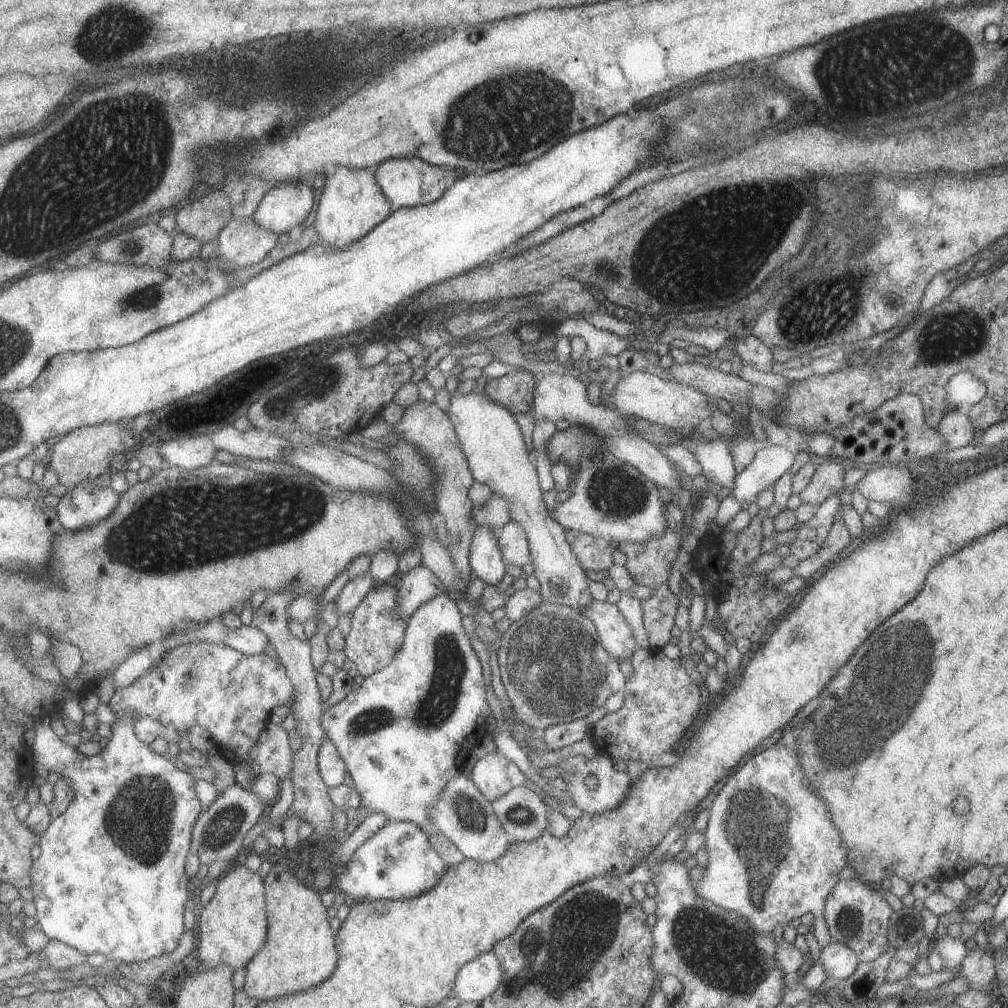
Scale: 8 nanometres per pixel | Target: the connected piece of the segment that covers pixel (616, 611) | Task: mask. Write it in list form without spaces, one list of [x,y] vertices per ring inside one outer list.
[[[594,599],[594,602],[581,613],[597,626],[601,643],[614,660],[631,660],[639,645],[634,638],[632,626],[620,612],[619,604]]]

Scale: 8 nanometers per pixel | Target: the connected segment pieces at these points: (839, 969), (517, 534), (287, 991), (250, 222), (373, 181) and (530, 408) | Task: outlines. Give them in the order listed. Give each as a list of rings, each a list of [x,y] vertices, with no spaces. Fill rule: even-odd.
[[[832,942],[826,948],[820,949],[819,962],[822,963],[828,977],[838,978],[838,980],[844,982],[845,979],[856,972],[860,960],[848,944]]]
[[[512,520],[500,529],[500,540],[508,563],[519,567],[534,564],[529,533],[518,520]]]
[[[276,856],[273,868],[266,878],[266,888],[269,897],[269,939],[265,947],[256,955],[256,958],[247,966],[246,985],[244,988],[252,998],[260,1002],[275,1000],[282,996],[300,994],[306,990],[316,988],[318,984],[324,984],[334,976],[341,962],[341,949],[337,943],[338,935],[334,934],[328,906],[320,892],[313,886],[309,872],[287,856]]]
[[[234,218],[221,232],[219,255],[236,266],[254,266],[266,260],[266,256],[276,248],[280,234],[270,232],[256,218]]]
[[[382,164],[372,168],[339,167],[328,177],[317,209],[316,227],[320,232],[323,244],[330,244],[332,248],[348,248],[352,244],[368,236],[376,227],[388,220],[397,207],[382,190],[378,182],[378,172]]]
[[[516,370],[505,377],[490,381],[485,393],[515,414],[534,414],[536,389],[541,375],[529,370]]]

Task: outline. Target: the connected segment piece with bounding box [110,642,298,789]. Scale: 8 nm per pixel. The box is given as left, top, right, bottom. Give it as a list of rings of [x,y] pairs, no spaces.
[[[213,642],[190,643],[166,656],[166,662],[152,666],[140,678],[126,688],[119,688],[112,699],[110,708],[119,718],[126,716],[149,716],[162,723],[164,727],[172,724],[177,731],[184,732],[194,726],[206,728],[215,739],[216,746],[233,764],[236,771],[236,782],[246,789],[252,788],[256,777],[254,768],[250,766],[250,756],[254,747],[260,742],[261,734],[269,727],[272,712],[278,706],[294,706],[298,700],[297,686],[294,684],[289,669],[280,657],[247,655],[237,648],[227,644]]]

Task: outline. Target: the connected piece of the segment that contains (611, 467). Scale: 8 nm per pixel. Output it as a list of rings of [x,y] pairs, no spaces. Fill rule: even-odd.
[[[610,453],[592,461],[590,468],[577,469],[572,491],[573,495],[567,501],[550,510],[550,514],[569,530],[598,536],[612,545],[646,542],[666,532],[665,502],[662,502],[658,488],[633,465]]]

